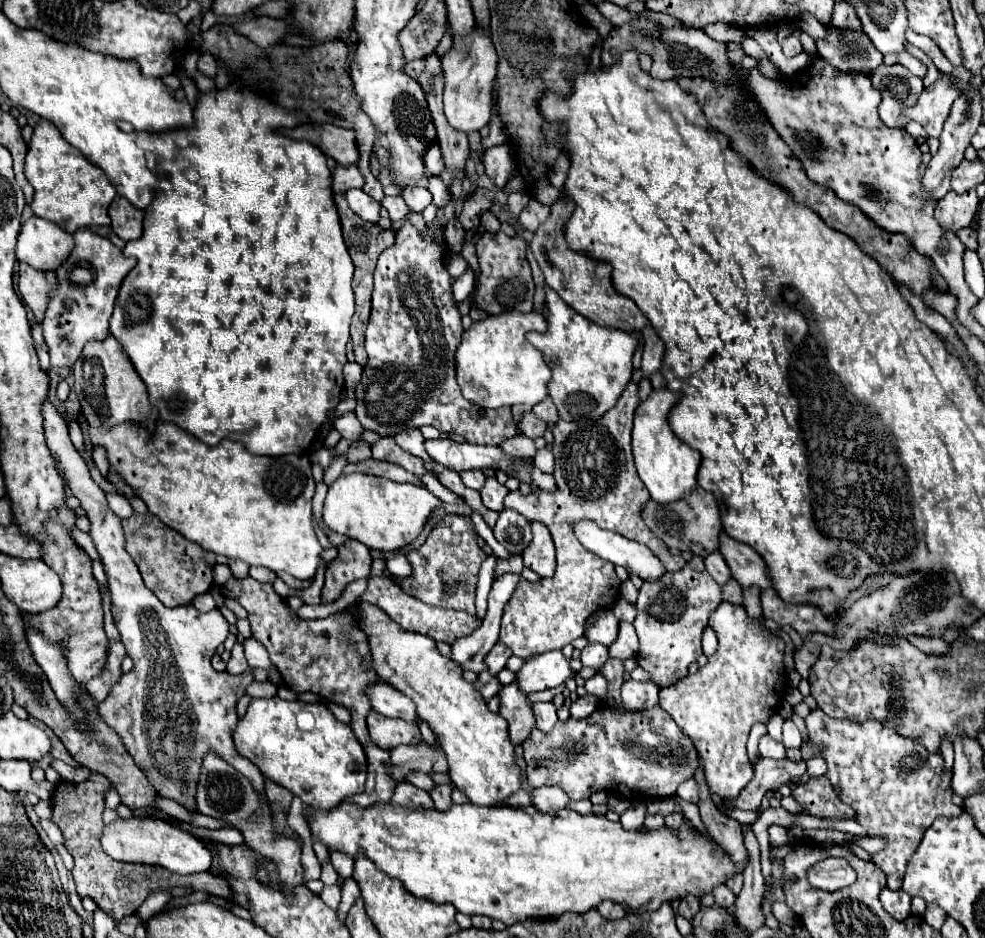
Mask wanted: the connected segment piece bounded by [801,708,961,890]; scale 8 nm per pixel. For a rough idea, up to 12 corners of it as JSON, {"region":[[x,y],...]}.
{"region":[[805,718],[803,760],[885,850],[901,890],[939,816],[957,816],[943,756],[881,722]]}

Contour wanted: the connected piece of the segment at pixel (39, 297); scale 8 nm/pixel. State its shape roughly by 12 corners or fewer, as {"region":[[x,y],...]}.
{"region":[[19,268],[19,292],[41,322],[55,274]]}

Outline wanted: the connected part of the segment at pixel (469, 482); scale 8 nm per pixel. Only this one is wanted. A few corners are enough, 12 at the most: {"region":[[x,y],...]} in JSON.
{"region":[[481,470],[459,472],[463,484],[481,490],[485,474]]}

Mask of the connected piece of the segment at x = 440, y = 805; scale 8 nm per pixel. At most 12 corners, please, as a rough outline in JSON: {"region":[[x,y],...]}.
{"region":[[435,786],[433,798],[437,810],[449,810],[453,786]]}

